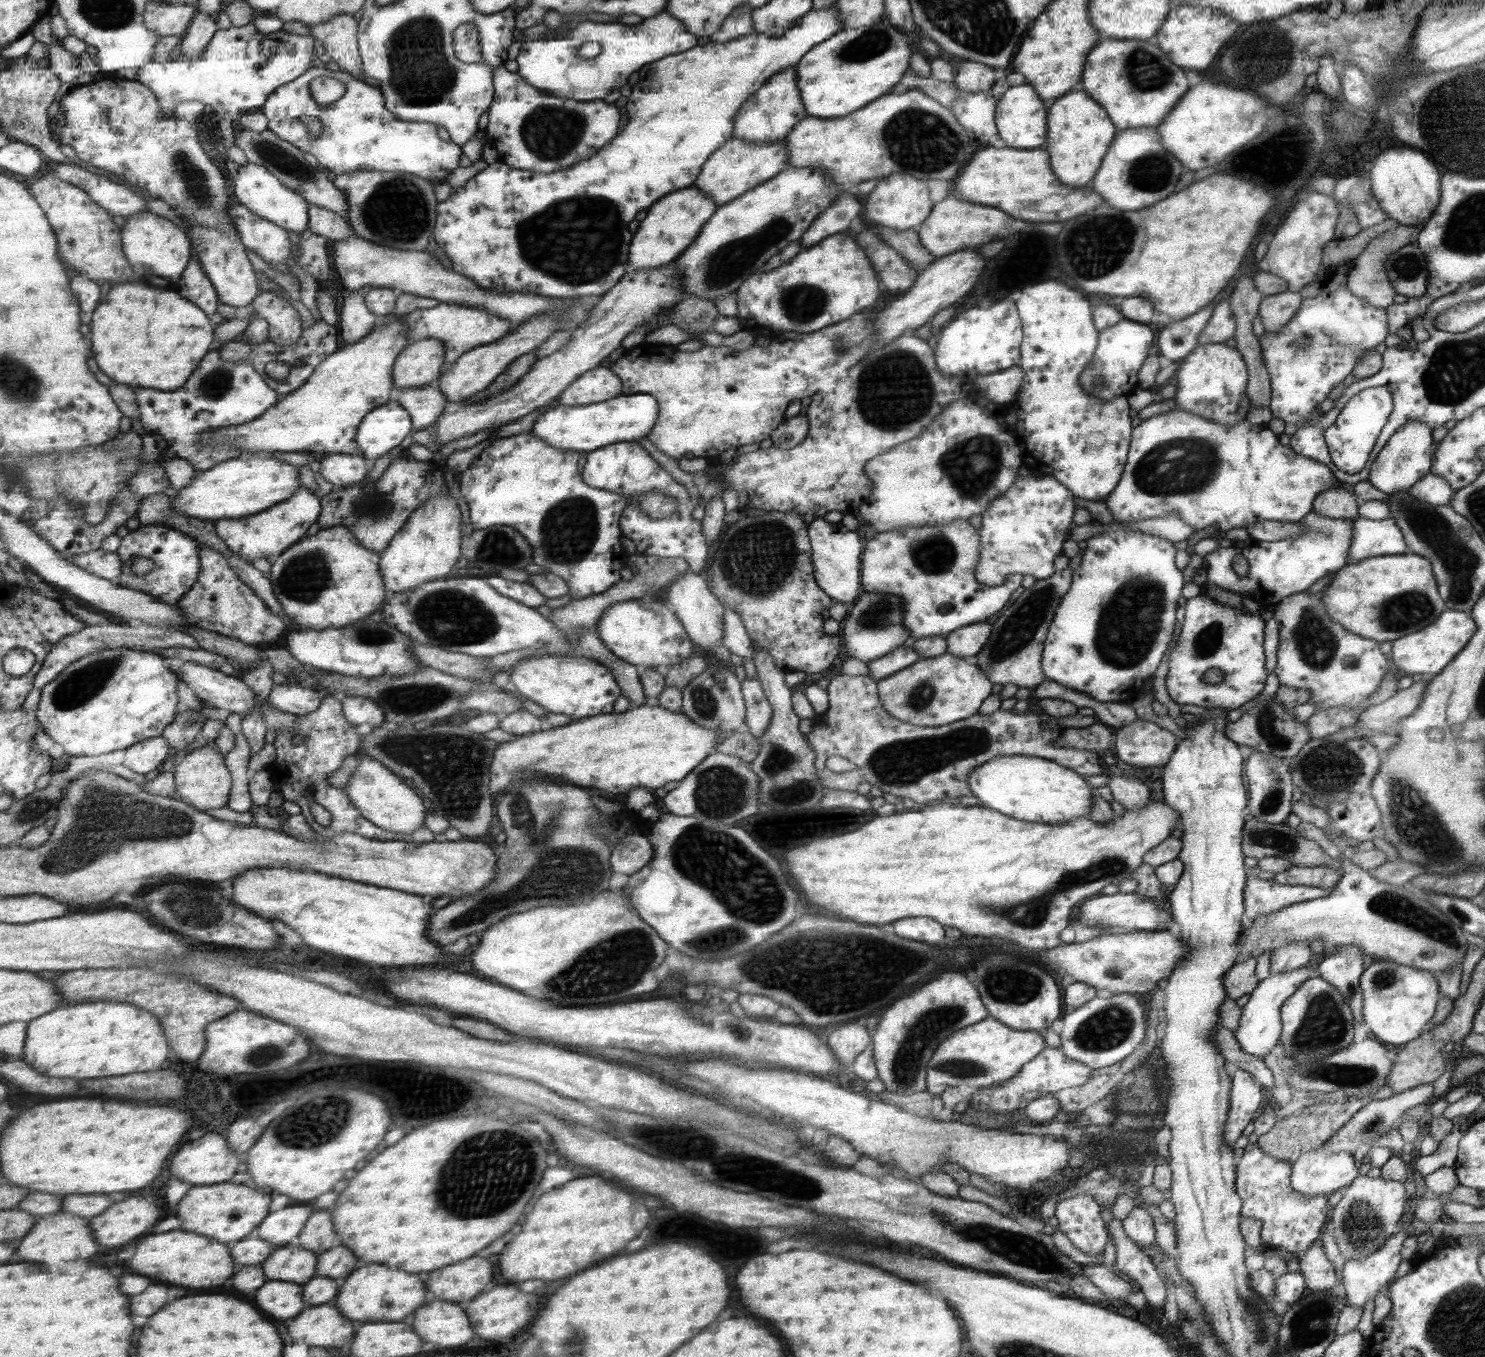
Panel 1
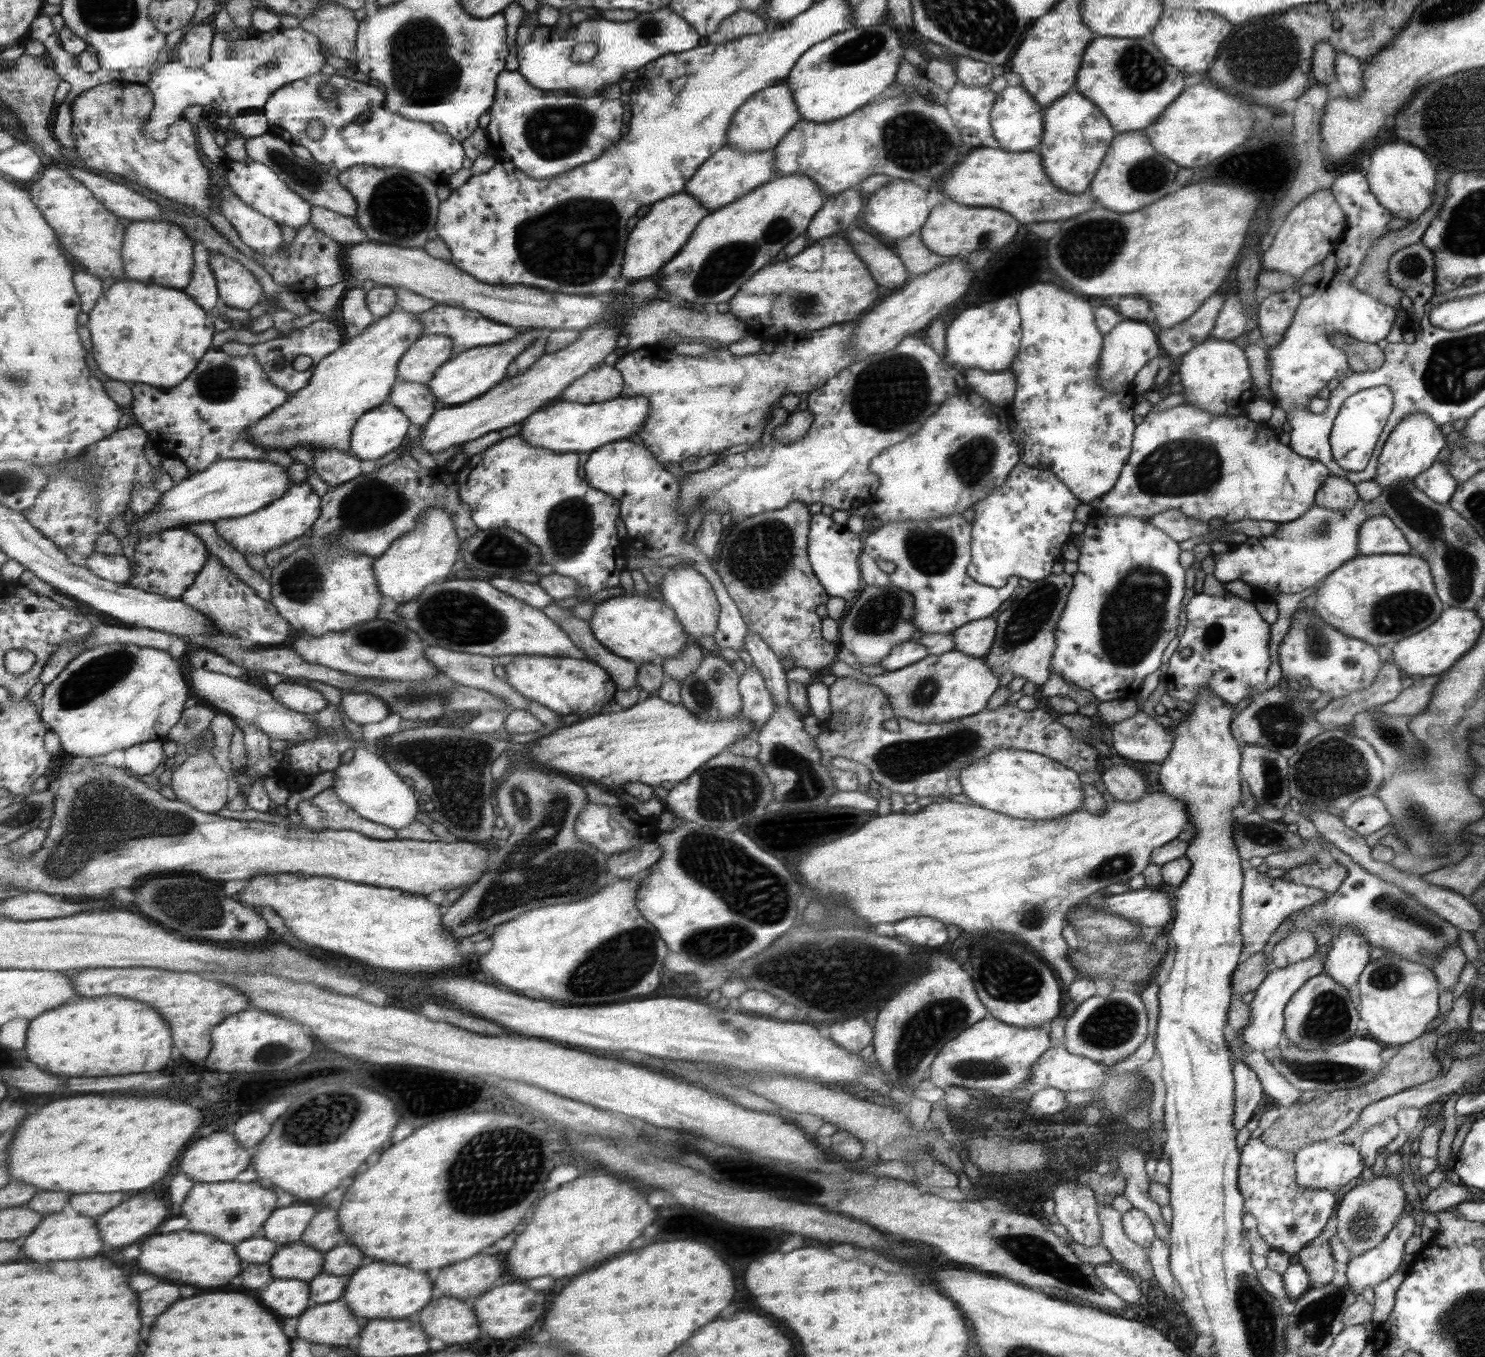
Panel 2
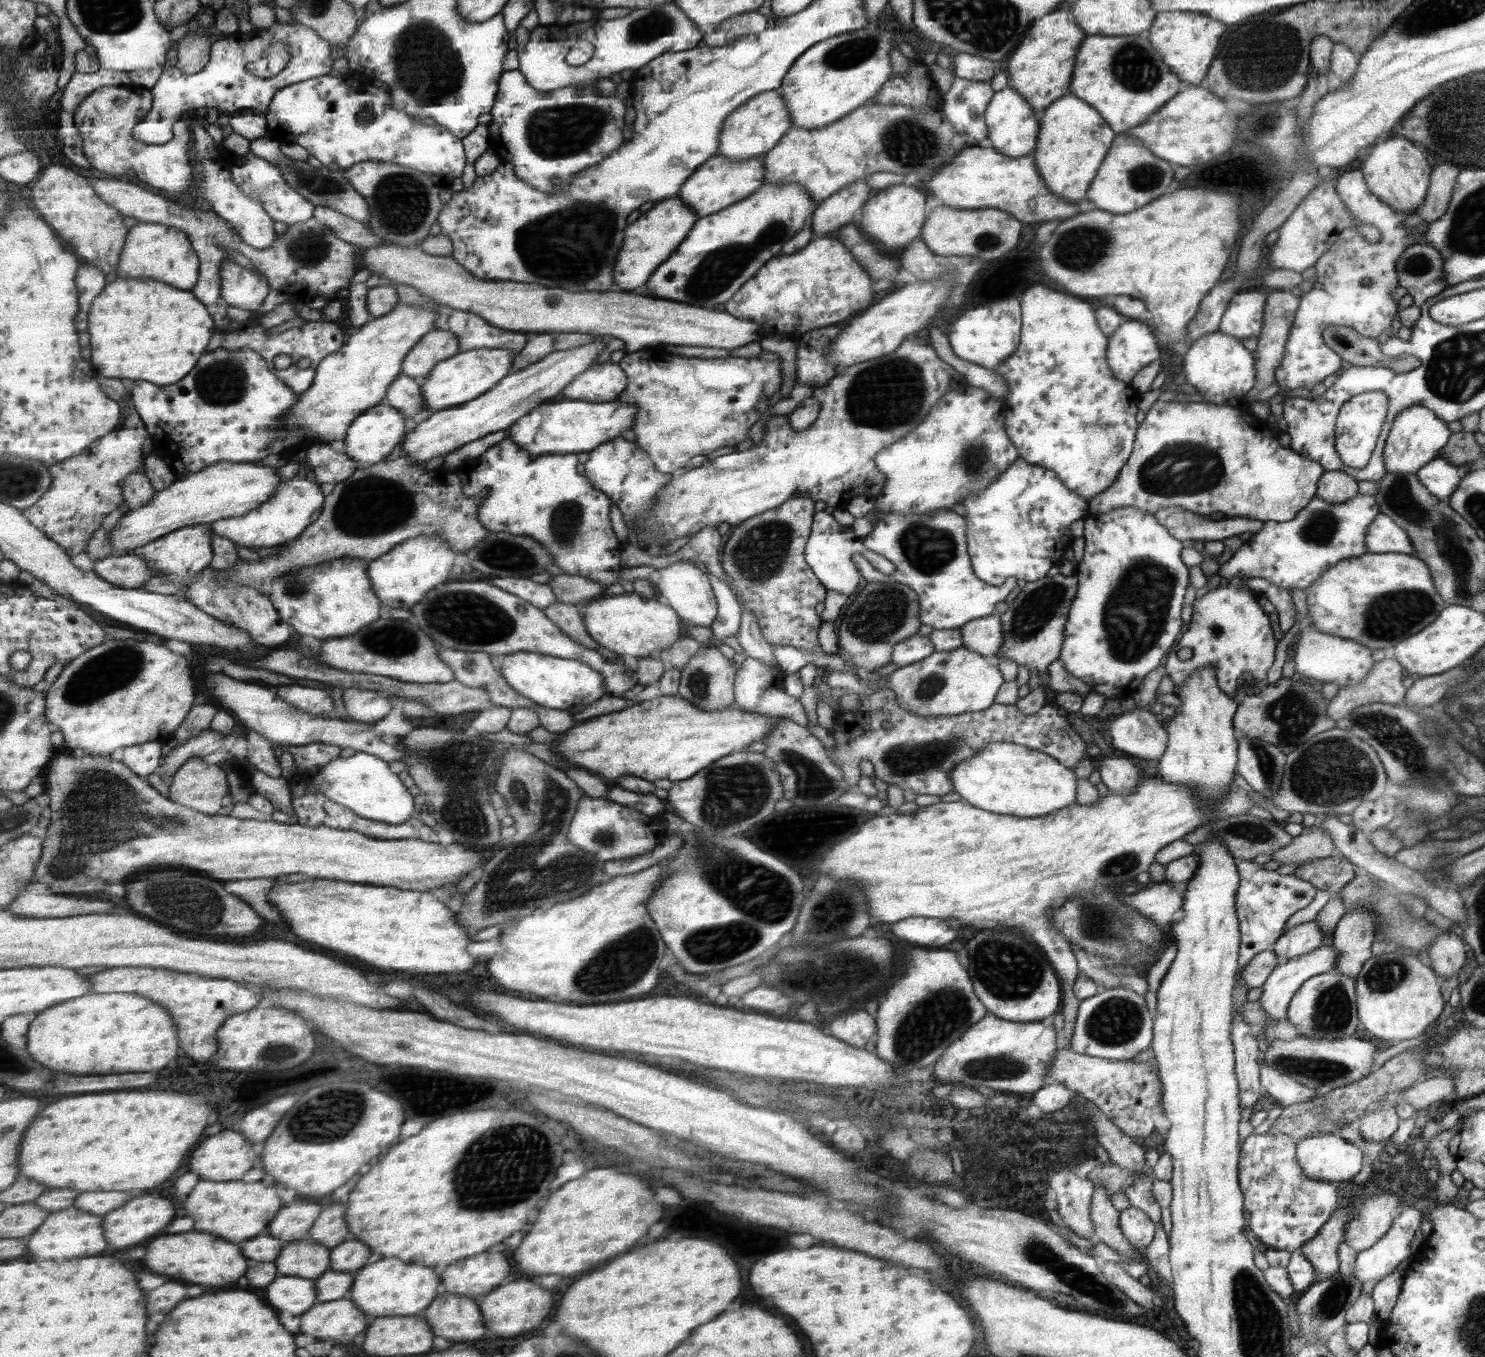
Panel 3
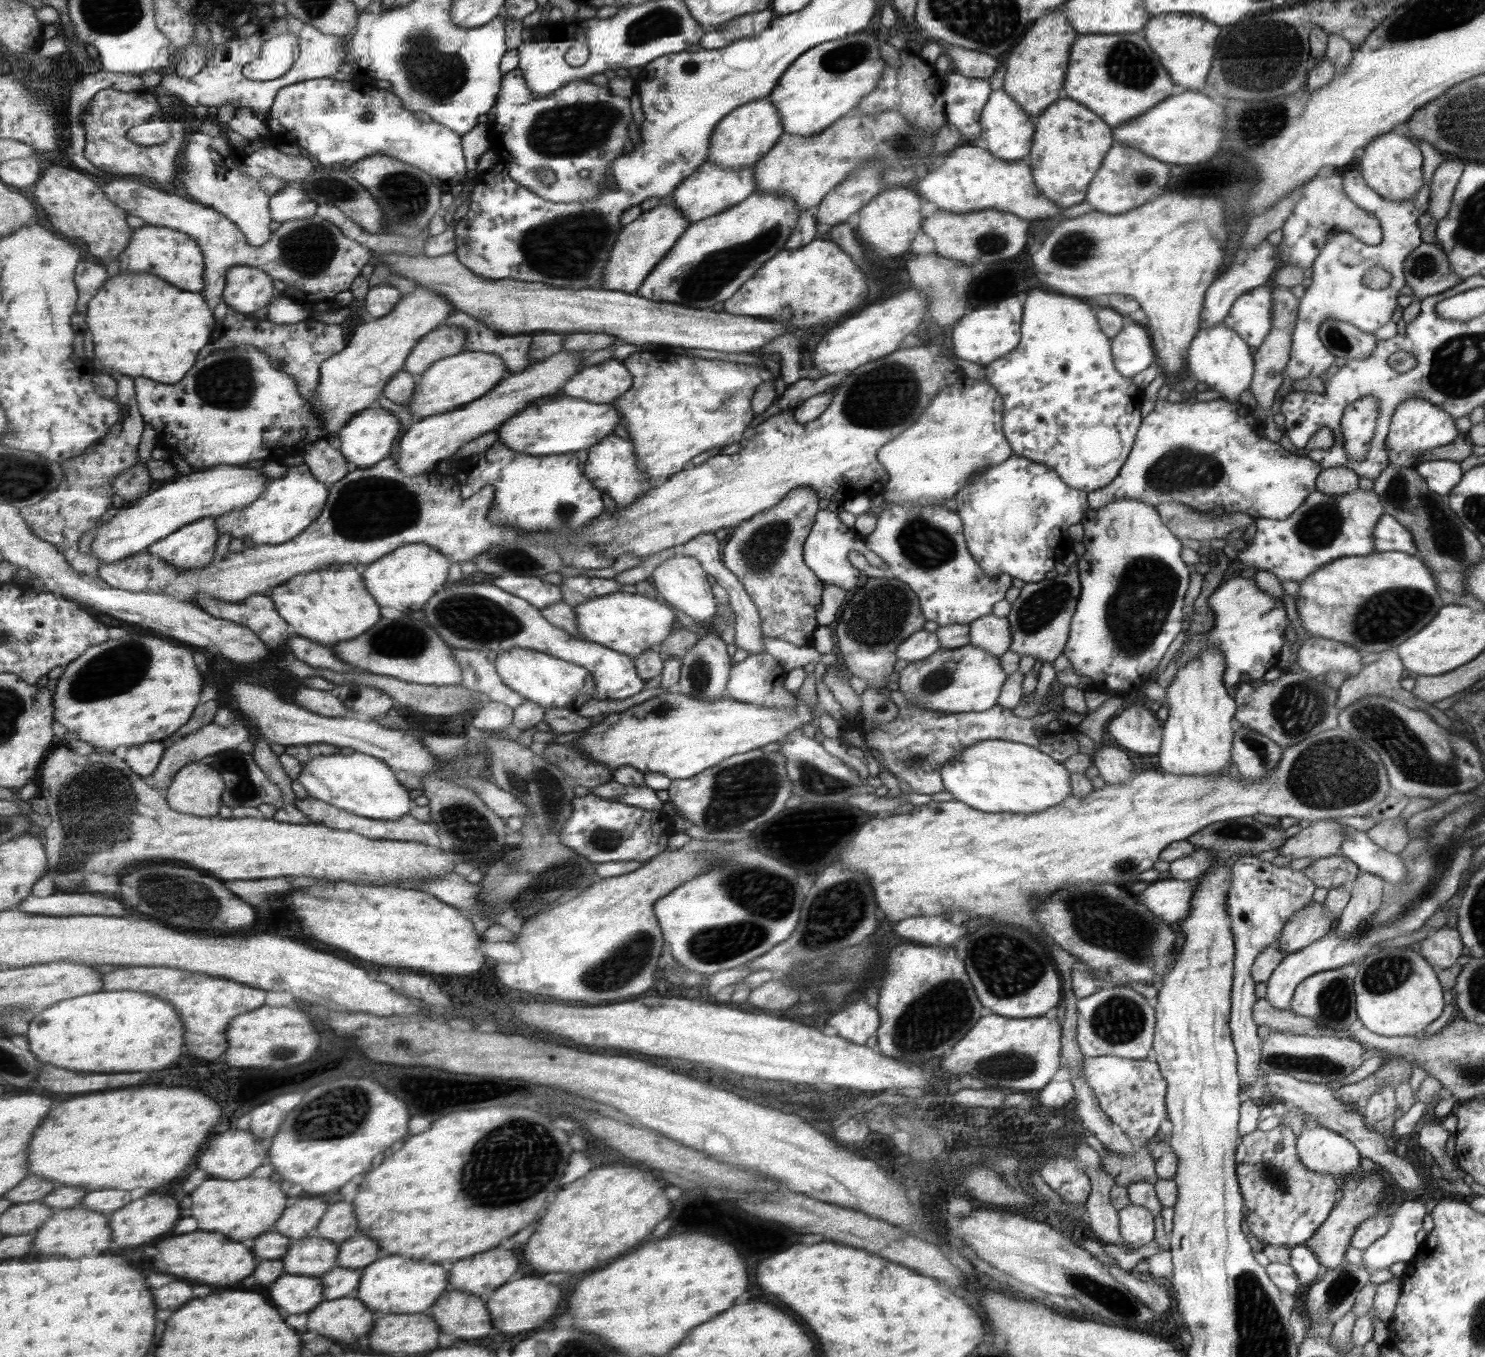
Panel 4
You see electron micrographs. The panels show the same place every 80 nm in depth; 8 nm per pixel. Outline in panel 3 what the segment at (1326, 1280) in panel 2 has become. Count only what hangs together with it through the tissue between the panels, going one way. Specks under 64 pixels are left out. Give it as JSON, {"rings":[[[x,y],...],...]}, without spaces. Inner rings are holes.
{"rings":[[[1351,1197],[1350,1202],[1337,1210],[1334,1217],[1321,1227],[1316,1237],[1301,1246],[1300,1253],[1312,1263],[1316,1271],[1315,1282],[1337,1274],[1340,1264],[1338,1250],[1341,1242],[1344,1242],[1345,1226],[1353,1218],[1357,1207],[1355,1197]]]}

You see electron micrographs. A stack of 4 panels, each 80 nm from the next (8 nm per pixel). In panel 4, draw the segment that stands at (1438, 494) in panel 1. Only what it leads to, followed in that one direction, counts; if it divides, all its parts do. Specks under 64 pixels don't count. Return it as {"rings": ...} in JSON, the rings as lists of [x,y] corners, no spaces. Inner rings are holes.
{"rings":[[[1432,460],[1420,462],[1414,469],[1428,485],[1428,489],[1441,497],[1447,496],[1463,476],[1457,462]]]}

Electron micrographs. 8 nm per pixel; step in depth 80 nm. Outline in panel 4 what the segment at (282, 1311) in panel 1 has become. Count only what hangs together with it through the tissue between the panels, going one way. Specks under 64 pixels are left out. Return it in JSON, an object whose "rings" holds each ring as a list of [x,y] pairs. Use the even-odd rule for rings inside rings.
{"rings":[[[281,1276],[271,1286],[271,1300],[287,1310],[289,1314],[307,1314],[305,1310],[315,1310],[323,1300],[323,1282],[321,1278],[307,1276]]]}

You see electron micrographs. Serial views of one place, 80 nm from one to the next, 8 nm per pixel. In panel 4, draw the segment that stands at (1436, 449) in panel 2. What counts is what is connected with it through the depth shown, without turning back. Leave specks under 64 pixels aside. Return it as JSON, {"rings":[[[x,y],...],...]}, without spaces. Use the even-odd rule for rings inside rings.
{"rings":[[[1410,398],[1394,409],[1388,436],[1384,446],[1389,465],[1403,468],[1415,467],[1416,460],[1426,451],[1449,444],[1459,432],[1455,430],[1451,417],[1440,407],[1420,398]]]}

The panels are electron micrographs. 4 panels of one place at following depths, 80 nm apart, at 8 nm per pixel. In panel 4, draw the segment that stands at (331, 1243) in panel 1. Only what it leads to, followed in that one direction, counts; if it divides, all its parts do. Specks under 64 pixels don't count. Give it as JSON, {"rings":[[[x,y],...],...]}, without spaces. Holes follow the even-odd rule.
{"rings":[[[345,1202],[330,1204],[326,1213],[316,1228],[315,1235],[329,1238],[335,1244],[342,1245],[357,1232],[357,1218],[353,1204]]]}

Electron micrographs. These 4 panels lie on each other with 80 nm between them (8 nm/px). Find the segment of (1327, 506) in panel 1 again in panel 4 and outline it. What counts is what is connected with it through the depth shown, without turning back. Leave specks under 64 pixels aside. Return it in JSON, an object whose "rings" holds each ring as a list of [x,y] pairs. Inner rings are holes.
{"rings":[[[1346,466],[1323,468],[1316,478],[1316,490],[1324,495],[1341,496],[1357,490],[1358,476]]]}

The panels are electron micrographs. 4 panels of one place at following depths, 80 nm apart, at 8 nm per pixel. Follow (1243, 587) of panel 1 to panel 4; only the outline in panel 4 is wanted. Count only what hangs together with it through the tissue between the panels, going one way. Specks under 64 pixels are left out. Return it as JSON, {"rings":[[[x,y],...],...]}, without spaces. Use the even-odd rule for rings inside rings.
{"rings":[[[1357,489],[1349,494],[1341,496],[1329,496],[1318,490],[1309,494],[1304,504],[1296,508],[1296,512],[1285,520],[1273,520],[1269,518],[1254,519],[1256,526],[1255,534],[1249,545],[1236,553],[1236,562],[1232,562],[1232,567],[1241,564],[1241,570],[1252,574],[1255,570],[1267,570],[1273,574],[1281,583],[1283,580],[1293,580],[1293,582],[1303,582],[1317,569],[1324,565],[1329,565],[1330,561],[1343,557],[1365,556],[1375,551],[1375,540],[1372,538],[1376,522],[1384,513],[1383,503],[1372,489]]]}

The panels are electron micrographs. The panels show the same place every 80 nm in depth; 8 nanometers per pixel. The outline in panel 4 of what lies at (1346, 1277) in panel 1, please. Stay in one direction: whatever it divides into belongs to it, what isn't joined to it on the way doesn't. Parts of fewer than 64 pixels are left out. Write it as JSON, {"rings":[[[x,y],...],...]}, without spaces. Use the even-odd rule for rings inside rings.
{"rings":[[[1404,1200],[1397,1212],[1393,1215],[1393,1223],[1389,1228],[1389,1233],[1386,1233],[1380,1240],[1370,1245],[1368,1249],[1362,1252],[1363,1260],[1361,1266],[1367,1273],[1372,1274],[1376,1270],[1389,1269],[1389,1266],[1397,1262],[1408,1263],[1416,1257],[1419,1244],[1415,1242],[1416,1232],[1422,1228],[1423,1218],[1426,1216],[1426,1211],[1421,1203],[1417,1201]]]}

